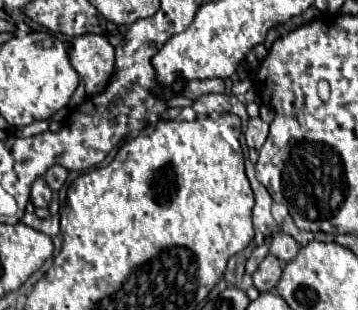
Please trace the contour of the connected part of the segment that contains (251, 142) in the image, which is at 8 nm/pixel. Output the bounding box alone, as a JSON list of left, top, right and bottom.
[246,117,268,151]

